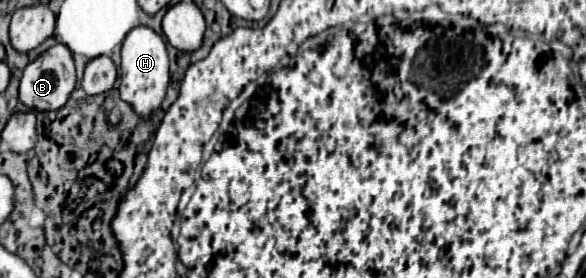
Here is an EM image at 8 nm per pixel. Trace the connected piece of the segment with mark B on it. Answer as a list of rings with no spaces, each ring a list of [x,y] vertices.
[[[57,43],[51,49],[47,49],[45,53],[41,53],[41,57],[37,61],[33,61],[31,65],[25,67],[21,85],[19,85],[19,101],[25,107],[29,107],[31,111],[55,111],[67,103],[69,95],[75,89],[75,83],[77,83],[77,75],[75,75],[73,55],[65,45]]]

